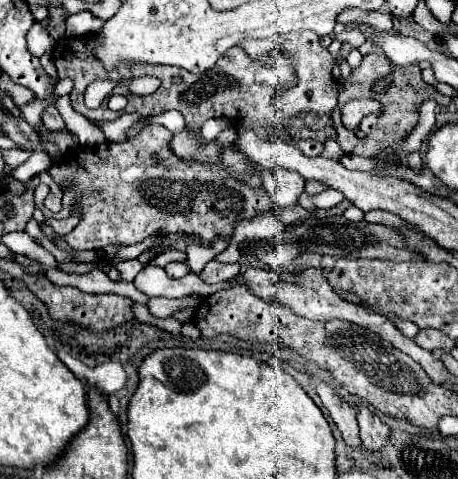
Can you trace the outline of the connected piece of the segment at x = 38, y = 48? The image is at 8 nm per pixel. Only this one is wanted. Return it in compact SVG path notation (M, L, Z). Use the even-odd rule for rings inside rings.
M34 23L28 31L28 49L36 55L42 57L46 51L52 51L56 41L48 35L46 27L42 23Z

